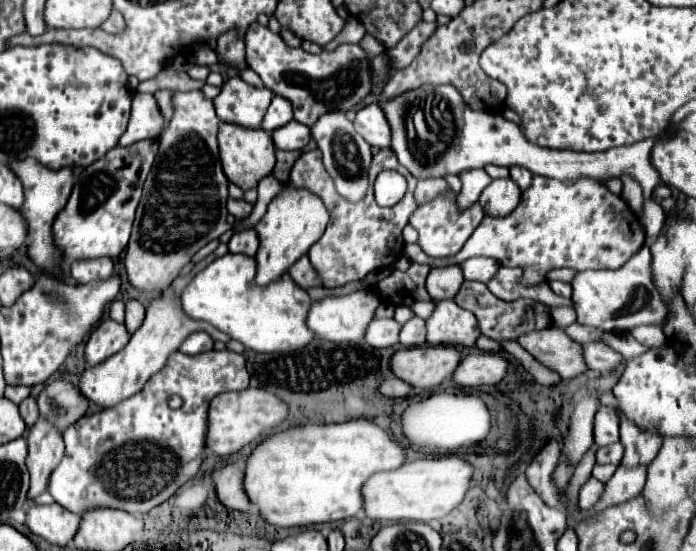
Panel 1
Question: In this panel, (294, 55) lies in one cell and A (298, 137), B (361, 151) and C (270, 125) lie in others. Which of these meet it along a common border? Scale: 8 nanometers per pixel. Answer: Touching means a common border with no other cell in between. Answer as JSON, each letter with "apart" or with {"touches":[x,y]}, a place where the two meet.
{"A":{"touches":[302,123]},"B":{"touches":[326,113]},"C":{"touches":[289,103]}}

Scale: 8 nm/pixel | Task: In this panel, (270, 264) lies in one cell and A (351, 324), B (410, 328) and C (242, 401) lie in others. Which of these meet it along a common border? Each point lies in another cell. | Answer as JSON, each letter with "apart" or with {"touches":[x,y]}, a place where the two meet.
{"A":"apart","B":"apart","C":"apart"}

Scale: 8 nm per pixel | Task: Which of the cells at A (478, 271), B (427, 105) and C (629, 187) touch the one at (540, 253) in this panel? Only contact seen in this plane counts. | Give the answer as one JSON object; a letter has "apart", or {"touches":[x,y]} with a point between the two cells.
{"A":{"touches":[481,256]},"B":{"touches":[567,179]},"C":{"touches":[628,205]}}

